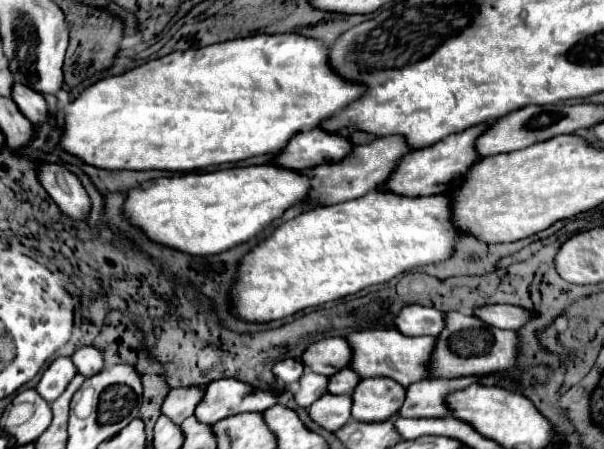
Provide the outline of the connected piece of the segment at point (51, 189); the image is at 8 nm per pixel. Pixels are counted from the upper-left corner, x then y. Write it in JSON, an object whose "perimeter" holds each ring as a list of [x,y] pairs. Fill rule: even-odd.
{"perimeter":[[[41,165],[39,179],[65,215],[85,219],[89,213],[89,197],[73,173],[69,173],[63,165]]]}

